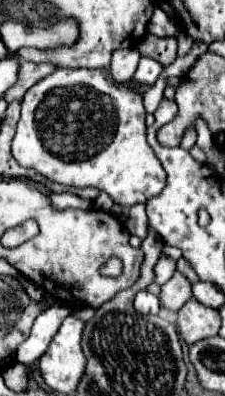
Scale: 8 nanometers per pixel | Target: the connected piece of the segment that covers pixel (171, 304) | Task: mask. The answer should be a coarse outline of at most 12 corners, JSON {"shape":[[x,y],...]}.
{"shape":[[175,272],[163,284],[159,302],[177,312],[191,296],[191,284]]}

